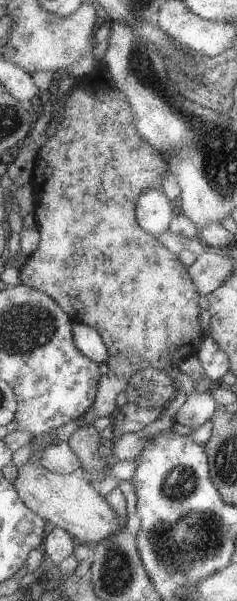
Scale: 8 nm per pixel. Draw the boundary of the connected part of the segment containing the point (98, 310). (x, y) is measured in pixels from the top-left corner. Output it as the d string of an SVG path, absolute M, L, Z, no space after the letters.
M104 67L96 70L94 74L86 76L86 78L77 80L76 86L71 92L70 98L67 100L67 109L65 110L63 118L58 122L56 133L50 136L46 144L42 146L40 152L37 152L34 160L33 175L30 182L33 184L35 193L35 214L38 220L38 231L40 232L41 242L38 250L27 260L26 265L19 270L21 275L21 283L31 287L35 290L40 290L48 294L69 316L72 316L74 322L79 321L88 324L90 327L96 328L102 338L105 339L106 346L109 347L110 360L106 363L109 371L101 377L100 386L98 386L98 395L96 396L95 404L91 410L87 412L78 422L78 426L91 426L98 418L112 416L116 412L116 400L118 394L125 392L130 384L130 378L139 372L139 367L152 366L157 370L166 370L166 368L177 367L179 361L184 361L198 354L198 348L204 341L200 322L200 314L203 310L200 309L200 291L191 278L188 268L180 262L178 254L172 250L168 250L163 246L156 236L148 236L144 234L144 230L138 226L136 222L136 204L138 198L142 195L144 190L150 186L159 187L159 180L164 176L165 167L168 165L166 156L156 150L156 147L150 142L147 142L138 132L134 126L134 110L132 104L128 100L128 96L116 88L112 80L108 79Z

